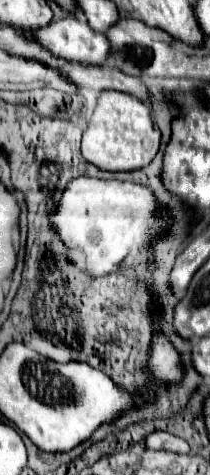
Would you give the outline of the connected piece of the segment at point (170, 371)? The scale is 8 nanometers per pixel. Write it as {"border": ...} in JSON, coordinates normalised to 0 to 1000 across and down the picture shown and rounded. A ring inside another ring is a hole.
{"border":[[[814,722],[748,726],[748,735],[729,735],[729,752],[710,760],[710,781],[776,806],[862,798],[871,781],[852,768],[852,743],[814,731]]]}

